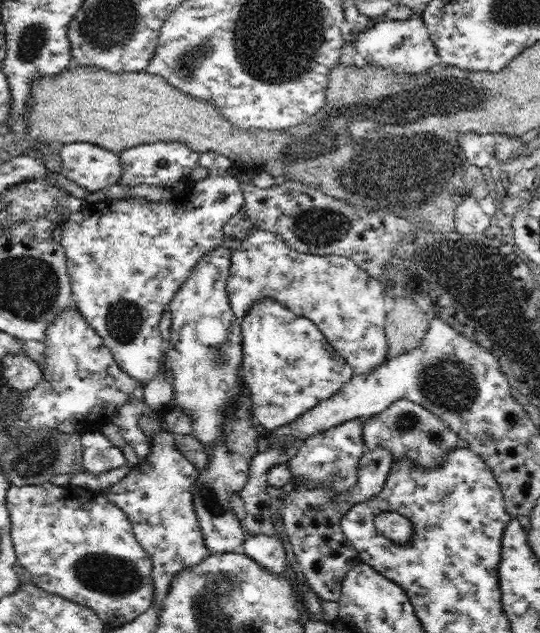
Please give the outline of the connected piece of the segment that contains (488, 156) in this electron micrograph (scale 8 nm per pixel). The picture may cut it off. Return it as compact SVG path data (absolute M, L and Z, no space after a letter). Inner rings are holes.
M474 132L462 134L460 146L464 152L463 163L477 167L489 166L493 162L496 143L494 134L474 134Z

